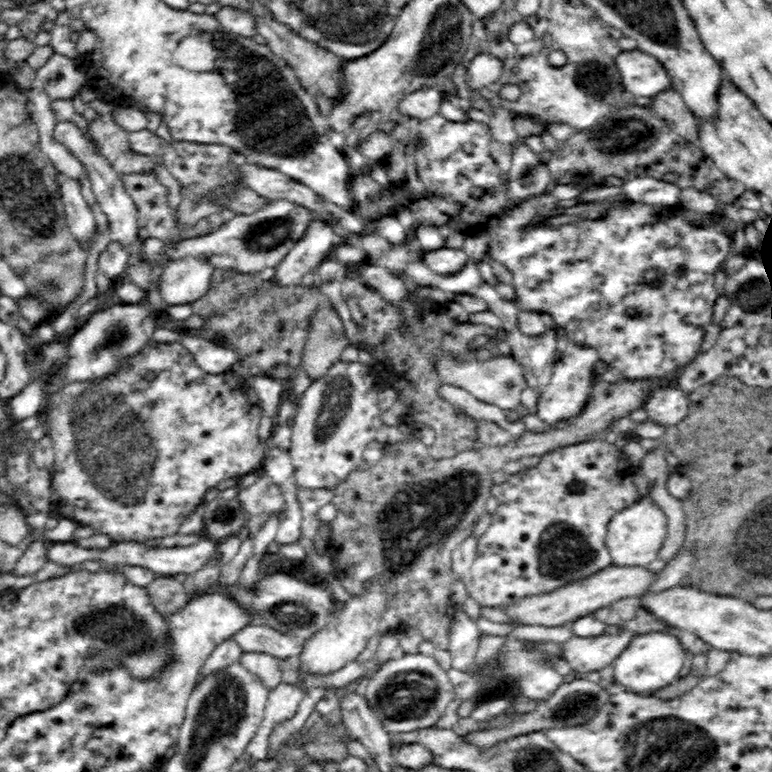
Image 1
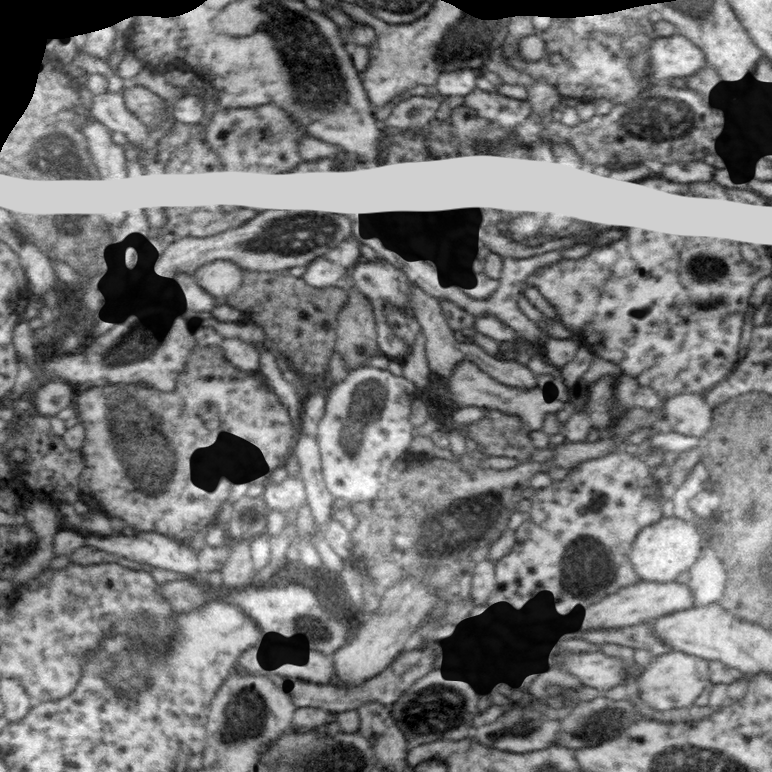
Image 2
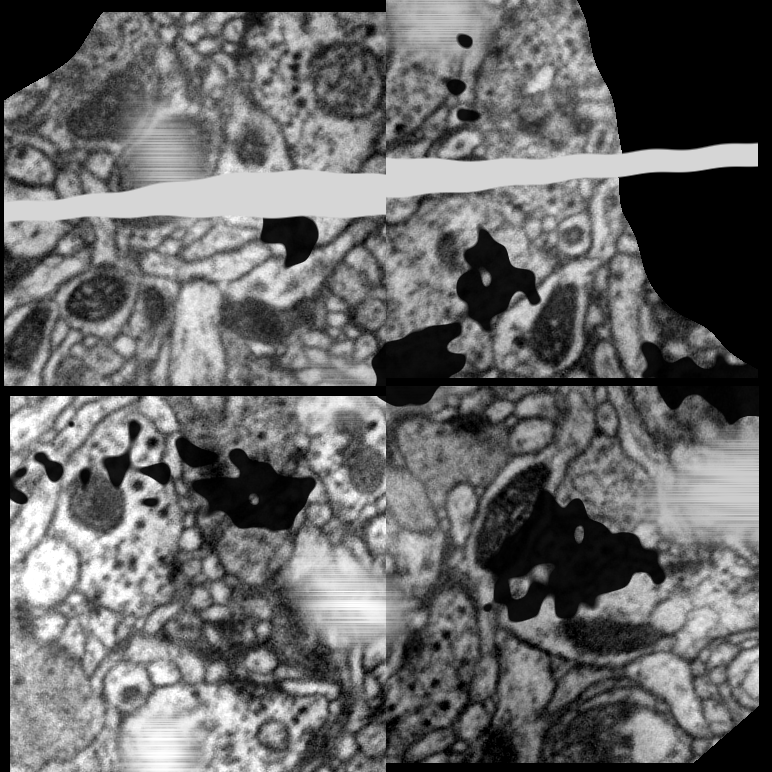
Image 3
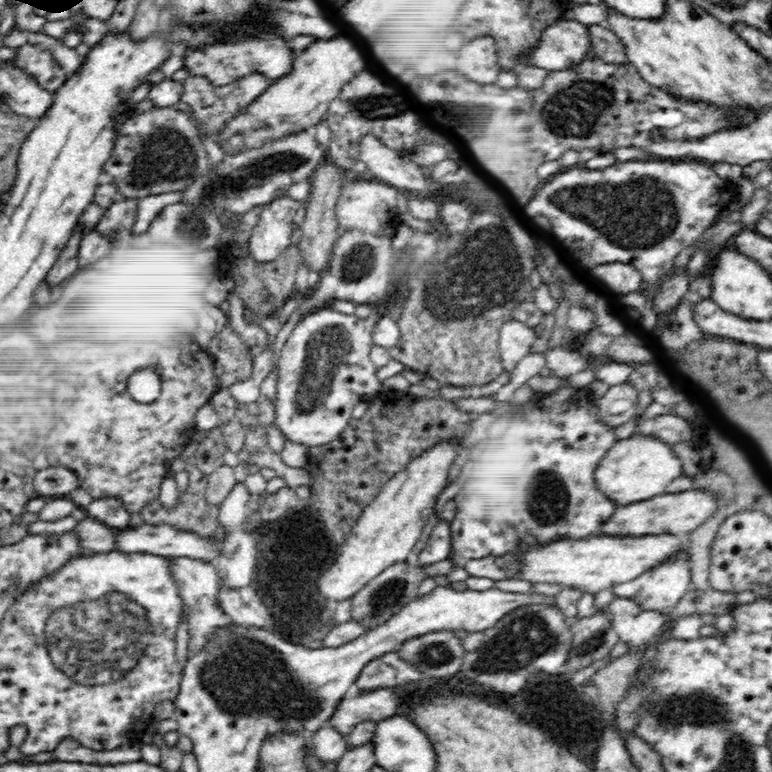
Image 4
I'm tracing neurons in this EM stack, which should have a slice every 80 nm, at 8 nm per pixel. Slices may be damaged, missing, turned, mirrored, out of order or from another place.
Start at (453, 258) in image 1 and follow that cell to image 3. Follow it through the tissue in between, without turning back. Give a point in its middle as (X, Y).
(385, 646)

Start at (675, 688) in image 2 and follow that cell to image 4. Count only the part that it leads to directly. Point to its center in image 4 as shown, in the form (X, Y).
(659, 589)

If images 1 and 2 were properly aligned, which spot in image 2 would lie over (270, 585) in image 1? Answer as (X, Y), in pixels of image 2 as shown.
(296, 603)

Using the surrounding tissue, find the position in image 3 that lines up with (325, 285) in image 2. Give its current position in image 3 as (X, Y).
(446, 498)

